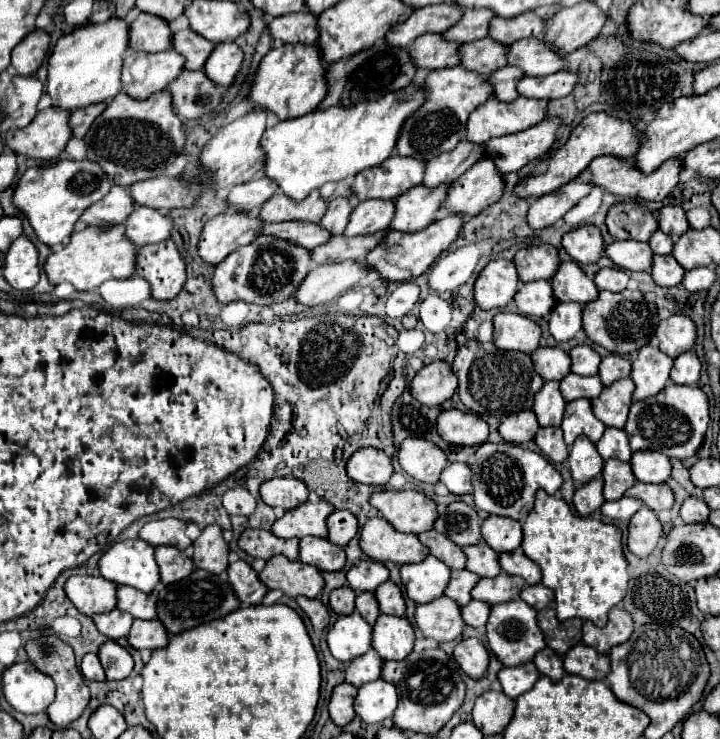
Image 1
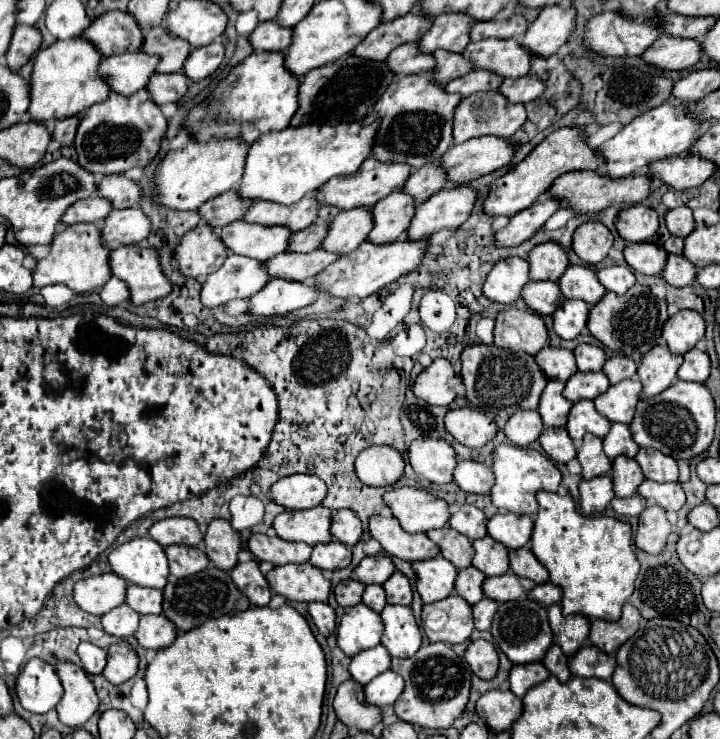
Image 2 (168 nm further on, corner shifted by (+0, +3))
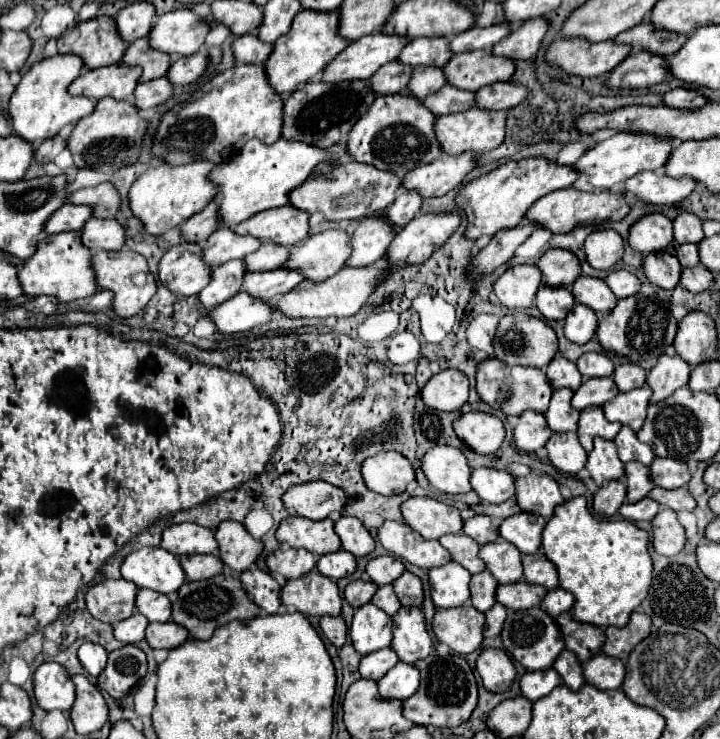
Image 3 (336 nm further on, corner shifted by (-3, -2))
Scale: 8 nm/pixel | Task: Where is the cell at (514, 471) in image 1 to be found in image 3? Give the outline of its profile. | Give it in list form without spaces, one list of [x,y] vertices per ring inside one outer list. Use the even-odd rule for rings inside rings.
[[[525,475],[515,479],[517,485],[517,503],[523,511],[539,513],[545,519],[553,517],[553,511],[557,505],[561,505],[565,499],[559,491],[559,485],[549,475]]]

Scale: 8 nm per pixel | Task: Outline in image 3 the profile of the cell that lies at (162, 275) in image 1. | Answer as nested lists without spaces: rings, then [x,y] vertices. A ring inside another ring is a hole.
[[[129,249],[97,251],[91,257],[91,267],[95,271],[95,283],[101,289],[107,289],[107,291],[113,293],[113,305],[111,307],[113,307],[115,315],[119,315],[119,317],[133,317],[133,315],[137,315],[157,291],[155,277],[149,273],[145,257],[135,253],[135,251],[129,251]]]

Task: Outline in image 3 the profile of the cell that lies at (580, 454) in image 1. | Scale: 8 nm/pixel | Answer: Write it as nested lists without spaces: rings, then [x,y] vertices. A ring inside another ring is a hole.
[[[595,437],[595,447],[587,459],[587,471],[591,473],[597,485],[605,485],[607,481],[623,479],[625,469],[623,469],[623,461],[617,455],[617,445],[613,441]]]

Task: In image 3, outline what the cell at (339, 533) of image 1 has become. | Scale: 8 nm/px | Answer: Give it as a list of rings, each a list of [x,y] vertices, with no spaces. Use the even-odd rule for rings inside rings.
[[[341,515],[335,521],[335,531],[341,537],[341,547],[355,555],[355,559],[369,555],[375,549],[375,541],[357,517]]]

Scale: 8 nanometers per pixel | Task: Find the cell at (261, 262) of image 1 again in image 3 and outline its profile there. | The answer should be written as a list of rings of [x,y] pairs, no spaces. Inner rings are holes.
[[[229,261],[227,265],[219,265],[211,271],[209,285],[197,295],[201,305],[205,309],[211,309],[213,305],[219,305],[233,295],[239,293],[239,283],[243,283],[243,263],[241,261]]]

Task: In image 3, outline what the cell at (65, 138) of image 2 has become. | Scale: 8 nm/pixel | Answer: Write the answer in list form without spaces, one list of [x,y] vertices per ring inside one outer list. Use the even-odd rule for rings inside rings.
[[[51,137],[51,141],[43,141],[43,143],[35,149],[35,161],[37,161],[37,163],[49,163],[49,161],[53,161],[63,149],[65,149],[65,139],[61,139],[61,137]]]

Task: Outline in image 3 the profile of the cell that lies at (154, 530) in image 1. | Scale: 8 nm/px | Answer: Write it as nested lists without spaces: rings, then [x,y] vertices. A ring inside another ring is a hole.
[[[195,523],[171,525],[163,531],[161,547],[173,555],[187,553],[213,553],[217,549],[217,541],[213,531]]]

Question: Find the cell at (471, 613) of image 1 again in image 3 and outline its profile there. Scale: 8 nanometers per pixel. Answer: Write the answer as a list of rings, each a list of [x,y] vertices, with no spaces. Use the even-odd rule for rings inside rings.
[[[495,603],[487,613],[485,613],[485,637],[499,637],[501,635],[501,629],[503,629],[503,623],[505,623],[505,617],[507,617],[507,609],[499,603]]]

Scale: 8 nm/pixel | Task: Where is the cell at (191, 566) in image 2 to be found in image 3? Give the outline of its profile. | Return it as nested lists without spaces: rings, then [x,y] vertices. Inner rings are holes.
[[[183,555],[179,557],[181,567],[189,581],[201,581],[223,573],[223,561],[215,555]]]

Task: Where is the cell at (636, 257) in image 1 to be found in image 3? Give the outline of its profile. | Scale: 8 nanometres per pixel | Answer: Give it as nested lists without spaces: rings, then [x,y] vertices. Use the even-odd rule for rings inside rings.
[[[649,253],[643,259],[643,271],[645,277],[661,287],[661,289],[675,289],[681,279],[681,263],[671,253]]]

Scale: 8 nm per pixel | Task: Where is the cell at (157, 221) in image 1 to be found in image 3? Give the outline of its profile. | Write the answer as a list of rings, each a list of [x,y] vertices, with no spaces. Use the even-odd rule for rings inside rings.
[[[91,217],[81,229],[81,243],[91,251],[115,251],[125,245],[125,227],[115,219]]]

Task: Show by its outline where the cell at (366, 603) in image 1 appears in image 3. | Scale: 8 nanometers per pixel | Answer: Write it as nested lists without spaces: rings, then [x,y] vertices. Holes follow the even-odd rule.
[[[383,585],[377,589],[375,597],[373,597],[373,603],[379,605],[387,615],[395,615],[397,609],[401,607],[395,591],[393,591],[393,585]]]

